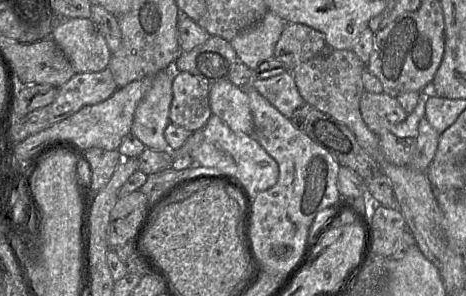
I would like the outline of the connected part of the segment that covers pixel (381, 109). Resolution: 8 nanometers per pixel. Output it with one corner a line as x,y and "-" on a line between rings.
364,91
359,107
365,124
376,135
390,131
408,115
395,97
384,92
377,94

